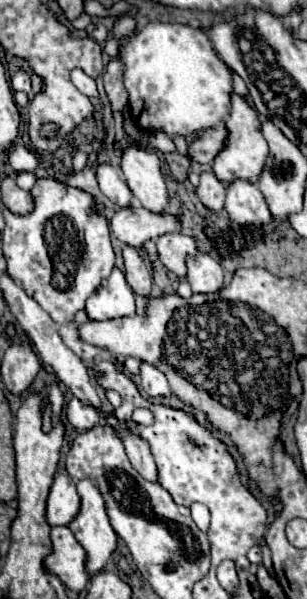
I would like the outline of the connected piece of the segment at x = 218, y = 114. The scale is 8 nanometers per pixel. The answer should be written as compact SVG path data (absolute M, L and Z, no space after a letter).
M149 23L139 35L133 35L123 43L121 61L125 63L125 87L129 91L129 109L141 129L163 127L169 135L175 133L191 139L193 133L227 117L229 93L233 91L231 73L201 29L193 29L189 25Z

